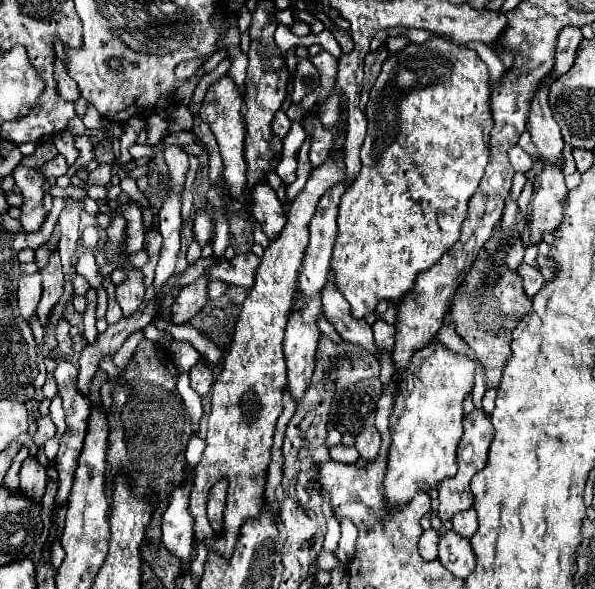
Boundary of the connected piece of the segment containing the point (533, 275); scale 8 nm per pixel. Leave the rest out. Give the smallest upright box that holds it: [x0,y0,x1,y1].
[518,261,546,297]

